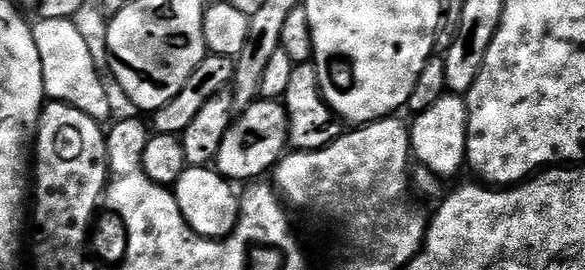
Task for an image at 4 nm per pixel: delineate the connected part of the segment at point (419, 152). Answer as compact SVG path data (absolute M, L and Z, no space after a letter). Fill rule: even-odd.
M447 94L440 102L428 106L428 110L417 113L413 117L410 129L410 150L415 161L423 166L415 165L412 170L413 185L426 196L443 197L442 184L436 176L454 176L461 168L467 167L466 147L468 146L468 110L466 101L461 95Z

